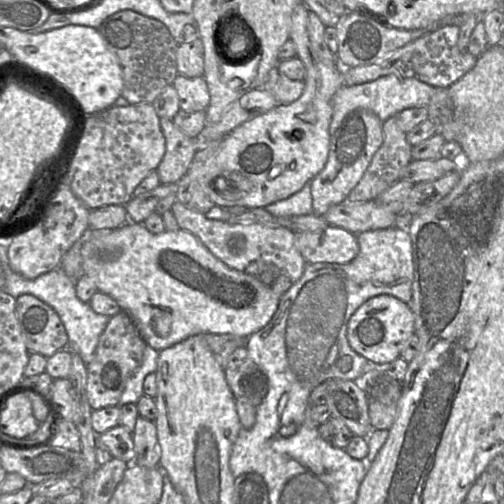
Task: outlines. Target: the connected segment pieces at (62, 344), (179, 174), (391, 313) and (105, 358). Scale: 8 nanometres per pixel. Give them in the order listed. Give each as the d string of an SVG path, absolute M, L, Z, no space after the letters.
M31 294L16 298L15 312L27 350L48 358L68 347L65 327L48 304Z
M159 118L159 123L165 138L165 153L156 172L160 184L177 183L188 171L198 142L188 137L170 119Z
M377 295L364 302L351 316L347 339L351 348L366 359L378 364L390 364L415 333L415 317L408 303L387 295Z
M121 311L110 317L102 332L94 358L87 365L86 394L92 410L118 404L128 378L139 368L147 344L139 334L130 316Z

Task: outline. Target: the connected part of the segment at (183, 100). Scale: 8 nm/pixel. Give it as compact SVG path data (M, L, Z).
M178 73L172 86L179 98L179 108L186 112L206 111L210 95L203 76L187 78Z

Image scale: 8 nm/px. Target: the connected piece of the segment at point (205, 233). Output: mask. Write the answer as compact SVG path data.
M175 201L171 211L181 230L193 234L217 259L229 268L244 271L252 261L262 261L277 266L292 283L303 274L306 261L295 246L294 233L284 227L270 227L258 223L229 224L212 220Z

